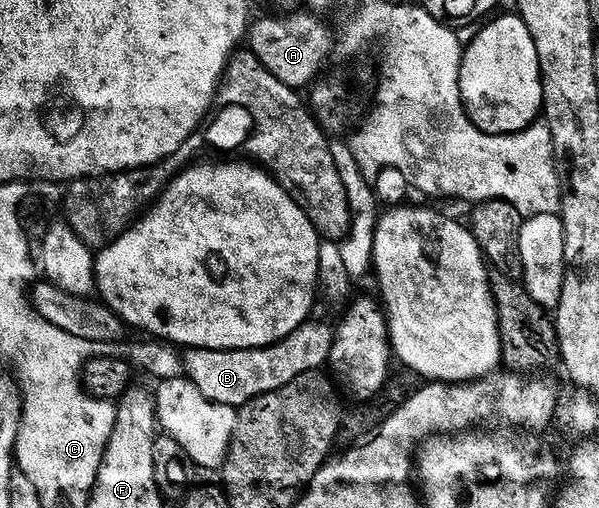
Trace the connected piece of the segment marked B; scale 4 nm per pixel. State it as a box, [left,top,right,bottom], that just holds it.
[182,322,335,409]

